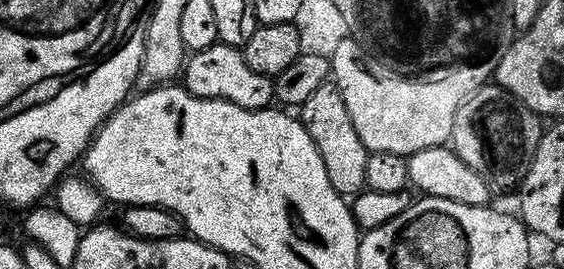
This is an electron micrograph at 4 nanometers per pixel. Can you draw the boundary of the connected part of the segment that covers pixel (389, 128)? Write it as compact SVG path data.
M353 38L342 39L328 59L332 83L344 98L344 106L348 106L348 114L352 117L352 126L356 126L356 134L360 134L360 142L364 142L366 151L391 152L407 158L425 148L445 145L450 139L456 110L460 110L465 100L491 79L486 74L488 67L482 67L454 73L450 79L437 84L399 83L398 74L391 74L381 81L371 78L364 70L358 43Z

